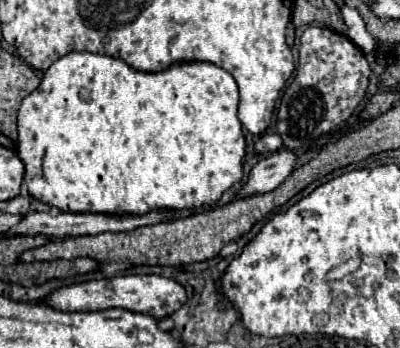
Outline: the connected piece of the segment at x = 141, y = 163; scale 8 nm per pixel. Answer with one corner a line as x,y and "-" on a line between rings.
68,53
48,67
40,87
30,93
18,109
18,157
26,173
24,183
28,193
56,207
62,213
100,213
100,215
146,215
150,211
192,211
208,209
220,201
224,191
242,179
242,159
246,155
246,140
238,119
238,85
234,77
212,63
176,63
164,73
140,73
124,61
98,53

